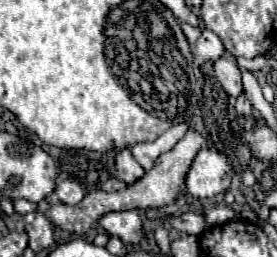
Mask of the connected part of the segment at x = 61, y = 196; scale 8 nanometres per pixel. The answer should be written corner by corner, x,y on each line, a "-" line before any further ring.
62,180
56,186
56,196
64,204
78,204
84,198
84,190
76,180

